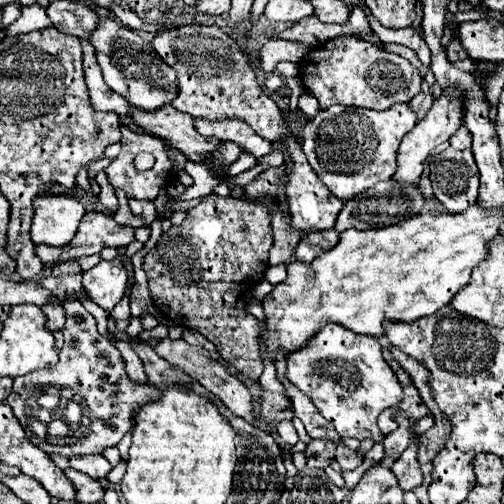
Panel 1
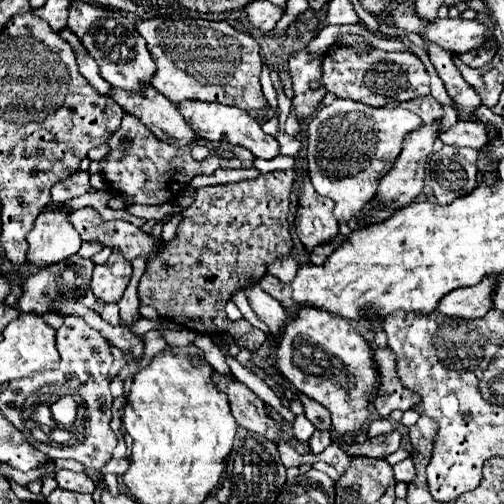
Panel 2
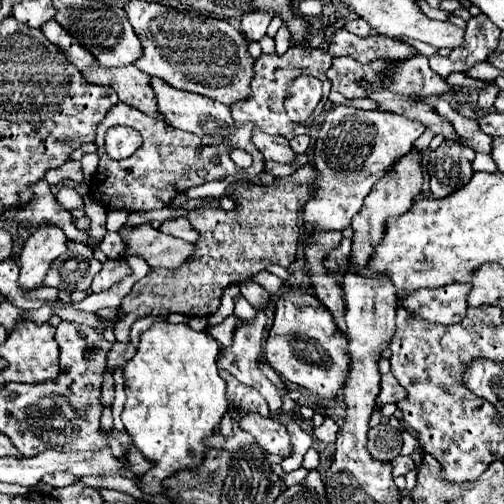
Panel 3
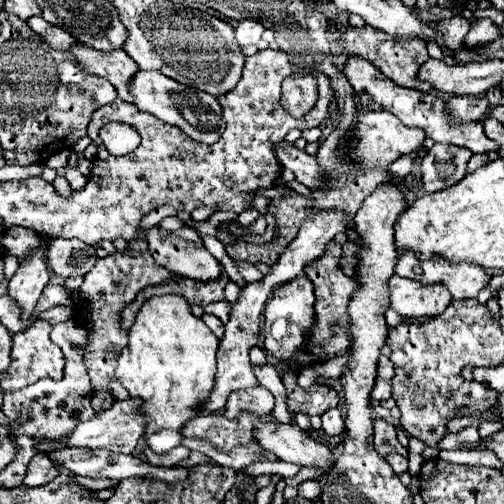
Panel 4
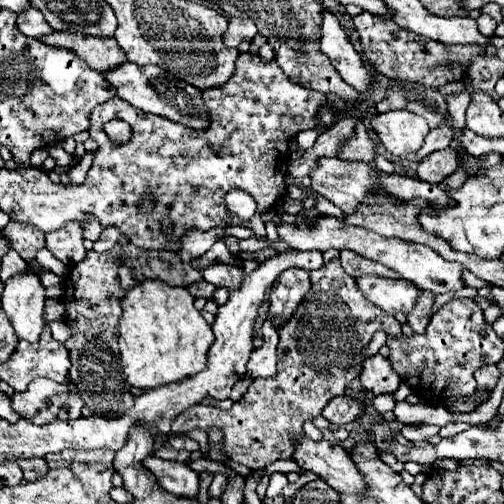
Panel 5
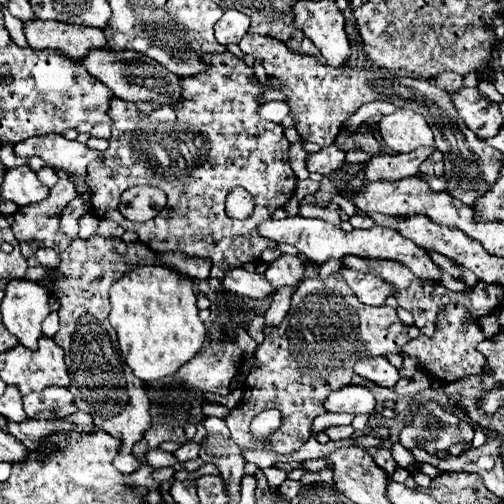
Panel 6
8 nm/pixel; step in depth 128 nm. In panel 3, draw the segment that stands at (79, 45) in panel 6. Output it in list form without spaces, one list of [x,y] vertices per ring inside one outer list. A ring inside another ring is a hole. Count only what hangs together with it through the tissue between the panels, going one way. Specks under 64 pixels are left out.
[[[94,64],[84,72],[84,78],[92,84],[114,88],[120,102],[138,108],[152,118],[160,118],[160,112],[156,112],[156,96],[152,96],[150,76],[140,72],[136,66],[100,68]]]

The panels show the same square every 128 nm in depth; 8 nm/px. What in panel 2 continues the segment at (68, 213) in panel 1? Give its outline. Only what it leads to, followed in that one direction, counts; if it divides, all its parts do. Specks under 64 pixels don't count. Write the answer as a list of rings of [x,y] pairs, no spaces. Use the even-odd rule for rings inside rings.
[[[52,208],[40,212],[32,230],[28,232],[28,262],[34,266],[46,266],[62,262],[76,254],[82,246],[80,234],[70,224],[66,208]]]

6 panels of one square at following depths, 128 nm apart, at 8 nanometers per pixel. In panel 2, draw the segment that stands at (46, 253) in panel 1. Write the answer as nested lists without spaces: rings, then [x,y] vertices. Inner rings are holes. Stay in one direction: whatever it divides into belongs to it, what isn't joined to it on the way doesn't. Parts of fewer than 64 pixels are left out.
[[[92,207],[72,212],[70,222],[80,234],[82,242],[100,242],[108,248],[116,246],[126,260],[134,260],[138,256],[152,260],[160,252],[154,236],[146,236],[140,228],[126,220],[106,222]]]

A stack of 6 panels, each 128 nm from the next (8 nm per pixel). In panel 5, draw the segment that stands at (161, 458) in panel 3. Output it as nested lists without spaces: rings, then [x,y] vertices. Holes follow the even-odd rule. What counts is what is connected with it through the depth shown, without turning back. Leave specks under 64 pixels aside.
[[[146,280],[126,290],[118,344],[120,366],[132,388],[152,390],[202,372],[212,340],[214,332],[194,308],[194,298],[186,288],[172,288],[162,280]]]

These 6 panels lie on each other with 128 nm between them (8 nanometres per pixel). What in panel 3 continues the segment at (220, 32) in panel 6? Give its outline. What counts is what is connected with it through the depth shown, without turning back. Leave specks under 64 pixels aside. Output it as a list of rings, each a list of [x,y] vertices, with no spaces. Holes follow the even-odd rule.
[[[256,10],[256,12],[246,12],[242,14],[242,32],[248,40],[260,40],[262,36],[266,36],[266,28],[272,20],[272,14],[264,12],[264,10]]]

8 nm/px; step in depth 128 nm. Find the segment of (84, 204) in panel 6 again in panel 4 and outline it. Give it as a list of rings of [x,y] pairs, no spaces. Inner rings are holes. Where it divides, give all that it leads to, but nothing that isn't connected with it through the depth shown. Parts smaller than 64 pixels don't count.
[[[52,238],[48,250],[48,264],[58,278],[74,278],[88,272],[96,262],[96,248],[80,240]]]

